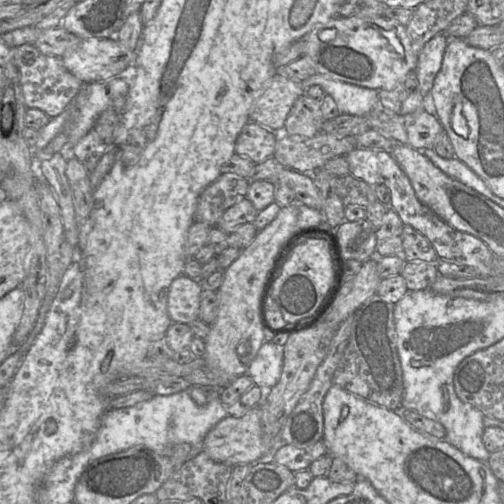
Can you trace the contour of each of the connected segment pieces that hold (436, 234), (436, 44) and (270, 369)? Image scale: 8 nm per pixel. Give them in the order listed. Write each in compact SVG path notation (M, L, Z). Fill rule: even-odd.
M355 148L343 156L348 162L352 176L363 180L371 186L383 184L389 189L391 194L389 206L397 212L404 225L412 226L430 241L439 259L459 265L471 266L477 271L478 277L495 275L492 269L494 253L490 248L479 238L454 229L430 208L421 203L416 197L409 178L389 150Z
M445 33L431 38L418 54L415 75L423 95L430 93L434 79L441 69L444 52L449 42Z
M271 341L263 342L246 372L255 385L273 387L278 383L282 373L283 349L283 346Z

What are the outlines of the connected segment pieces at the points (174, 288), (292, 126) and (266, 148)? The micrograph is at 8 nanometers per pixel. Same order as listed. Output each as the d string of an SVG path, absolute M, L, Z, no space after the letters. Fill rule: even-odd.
M184 274L175 278L168 290L167 311L173 322L190 324L198 319L202 284Z
M305 93L294 102L284 124L288 135L314 137L321 131L325 118L321 110L321 101L314 100Z
M249 121L241 130L235 143L235 153L255 164L273 157L277 137L271 130Z

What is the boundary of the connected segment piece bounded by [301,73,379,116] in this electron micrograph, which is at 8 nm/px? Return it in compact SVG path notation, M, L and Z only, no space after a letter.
M314 73L301 85L304 89L312 85L320 86L325 94L334 99L339 114L365 116L379 105L379 90L342 82L323 74Z

